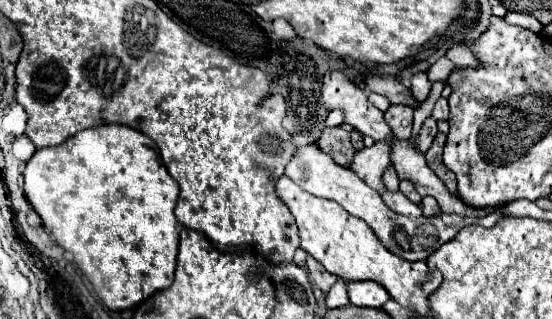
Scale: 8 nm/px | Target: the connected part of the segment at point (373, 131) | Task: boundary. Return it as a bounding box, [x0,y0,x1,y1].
[323,72,393,142]

